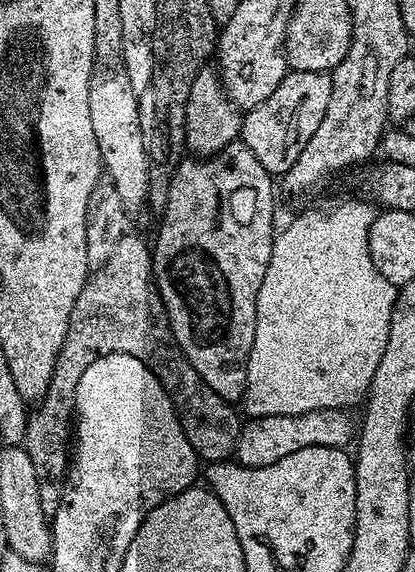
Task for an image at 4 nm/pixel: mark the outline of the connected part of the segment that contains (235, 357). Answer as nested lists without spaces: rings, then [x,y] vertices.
[[[242,142],[226,146],[215,156],[181,159],[168,187],[168,201],[162,209],[164,221],[160,224],[160,233],[157,234],[156,244],[154,243],[152,248],[152,272],[156,275],[156,288],[159,290],[162,302],[168,311],[168,321],[172,327],[176,345],[184,351],[186,358],[194,366],[194,370],[198,370],[198,374],[202,374],[202,378],[210,386],[210,390],[214,390],[223,400],[229,402],[239,401],[244,394],[248,359],[250,358],[250,350],[254,346],[256,299],[258,298],[258,290],[262,286],[262,278],[266,278],[266,266],[270,266],[270,254],[274,239],[272,183],[274,183],[273,177],[264,169],[262,162],[258,162],[258,158],[254,158],[254,154],[250,154],[250,150]]]

